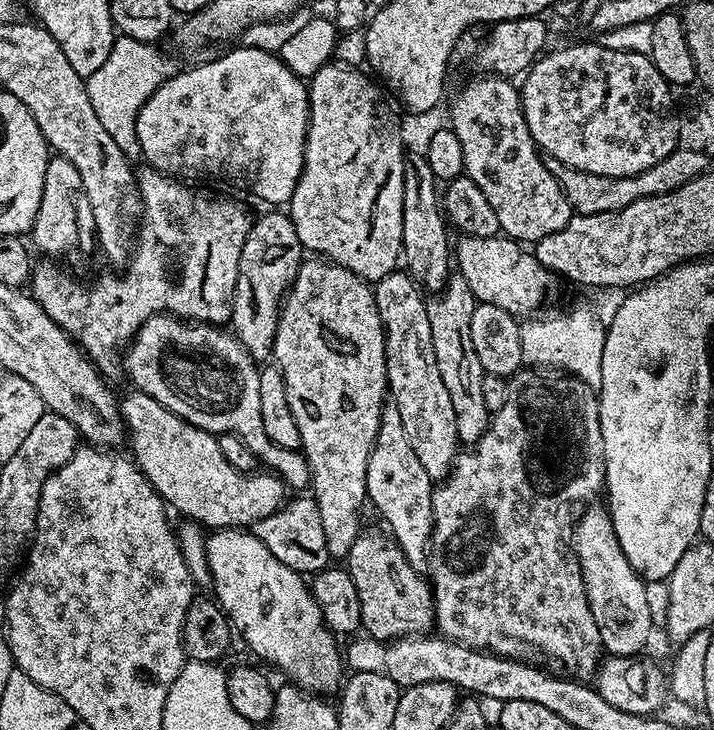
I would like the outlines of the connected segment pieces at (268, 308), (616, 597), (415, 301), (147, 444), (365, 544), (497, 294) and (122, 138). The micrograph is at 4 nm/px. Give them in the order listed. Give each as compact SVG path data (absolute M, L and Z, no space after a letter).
M268 210L265 216L256 216L246 234L242 254L238 258L238 274L232 295L230 328L240 345L253 360L264 362L278 344L276 331L280 329L280 306L292 287L306 250L300 244L298 230L294 230L291 215L284 210Z
M596 507L585 508L572 529L572 549L580 563L590 614L594 614L600 642L608 656L640 656L652 632L650 593L646 581L626 562L607 507Z
M404 270L391 272L375 281L374 291L378 314L384 323L384 349L391 399L398 406L398 414L402 414L402 426L406 430L406 438L410 438L410 446L414 446L414 454L418 454L418 462L426 466L426 474L430 474L434 482L439 482L448 475L452 461L458 455L458 437L454 422L454 406L450 403L446 382L442 382L442 374L434 358L434 342L430 334L430 318L425 293Z
M135 390L129 391L129 396L119 401L120 413L123 416L124 427L126 429L126 440L127 443L132 443L131 455L134 457L134 463L141 472L144 473L149 482L152 484L152 488L158 495L160 499L164 501L165 505L169 509L181 512L184 518L189 521L196 521L197 524L203 526L208 530L219 530L222 528L234 528L237 530L243 529L245 526L255 526L262 518L266 518L270 514L278 511L278 509L283 508L286 503L286 485L279 475L271 476L268 472L260 472L261 470L253 470L251 472L239 472L234 466L230 466L230 462L226 462L226 458L222 455L222 450L218 450L218 442L216 441L216 436L211 432L202 430L198 426L194 426L190 422L186 422L178 414L174 414L170 410L166 410L166 406L162 406L154 398L150 398L145 394L145 392L138 392Z
M361 531L346 559L346 571L358 590L361 602L361 625L369 637L382 641L421 636L431 633L436 623L436 604L432 600L432 585L421 573L406 562L406 554L392 539L391 535L380 532Z
M497 234L490 238L464 236L454 244L454 264L458 274L466 278L466 286L476 295L477 301L490 306L498 306L511 316L519 317L520 312L532 314L548 296L552 288L553 273L531 251L523 252L517 241Z
M121 35L114 40L106 62L86 77L90 106L94 106L98 122L102 122L106 134L110 134L110 138L125 150L136 148L136 119L142 106L174 72L171 58L163 56L156 47L155 43Z

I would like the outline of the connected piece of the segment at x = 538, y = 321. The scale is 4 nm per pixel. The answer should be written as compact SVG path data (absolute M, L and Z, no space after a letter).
M584 304L568 308L565 312L540 315L533 315L520 324L524 364L532 370L559 370L561 373L577 376L593 390L599 389L602 382L605 325L600 325L599 318Z

